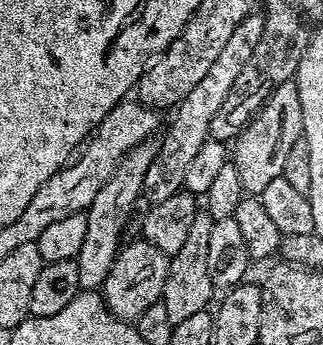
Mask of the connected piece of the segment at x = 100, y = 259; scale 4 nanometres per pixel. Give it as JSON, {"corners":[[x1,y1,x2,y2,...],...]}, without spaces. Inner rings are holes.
{"corners":[[152,142,134,146,122,158,106,186,98,190,94,202,90,202,86,218,86,239,82,242,82,250,78,257,81,289,99,289,106,274,110,274,110,266,122,247,122,230,126,226,126,218,130,218,130,214,138,206,144,190,146,170,150,170,150,162,154,162,156,150,157,145]]}

